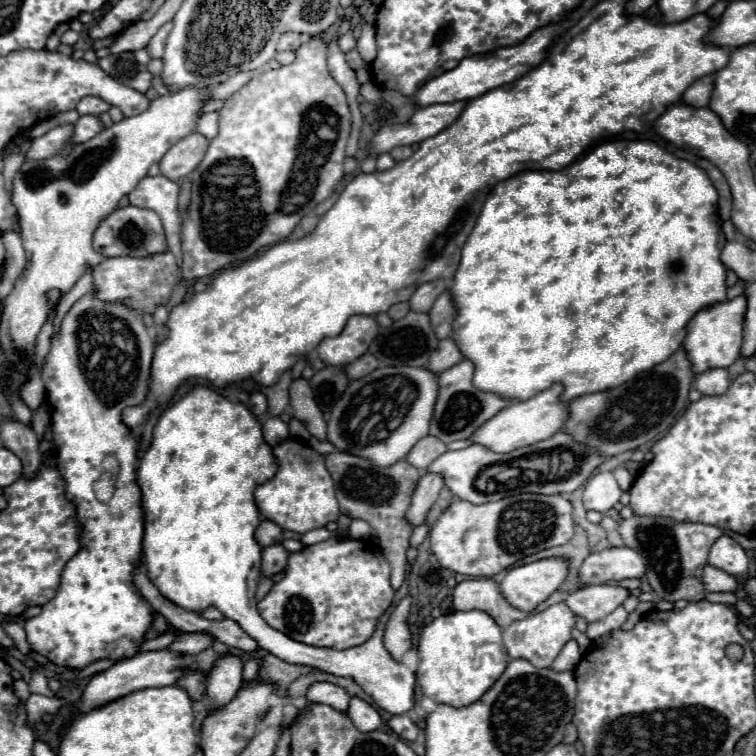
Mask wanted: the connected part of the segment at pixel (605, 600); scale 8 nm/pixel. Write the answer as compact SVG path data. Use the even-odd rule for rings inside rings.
M594 585L572 593L566 599L566 605L574 615L586 617L588 623L594 623L620 607L628 595L630 591L618 585Z

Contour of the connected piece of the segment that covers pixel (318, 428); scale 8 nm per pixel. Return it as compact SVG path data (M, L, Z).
M304 377L296 379L290 385L290 407L292 407L292 415L300 419L314 437L318 437L320 441L326 439L324 415L318 409L314 395L312 395L312 387Z

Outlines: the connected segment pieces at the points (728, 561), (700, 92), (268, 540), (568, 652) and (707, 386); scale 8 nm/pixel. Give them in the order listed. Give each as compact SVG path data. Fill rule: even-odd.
M722 535L720 539L716 539L716 543L710 547L708 563L734 577L746 575L748 571L746 551L728 535Z
M712 75L700 77L696 83L692 83L692 85L684 91L682 101L684 101L686 105L692 105L692 107L708 107L712 89L714 89L714 77L712 77Z
M264 519L264 521L260 523L260 527L256 529L256 541L258 541L262 547L282 543L282 541L284 541L284 537L282 537L282 529L280 529L276 523Z
M572 639L572 641L568 641L564 645L564 649L560 651L560 655L552 663L552 669L554 671L574 671L576 665L580 663L580 659L582 659L582 653L578 649L578 643Z
M708 369L698 375L698 385L694 379L694 389L702 395L724 395L730 387L730 375L726 369Z

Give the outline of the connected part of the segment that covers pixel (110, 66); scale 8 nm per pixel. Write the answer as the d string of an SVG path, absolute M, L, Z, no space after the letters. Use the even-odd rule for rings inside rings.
M130 51L98 59L98 65L118 83L124 83L140 93L146 93L152 87L152 73L146 69L146 65L138 63Z

